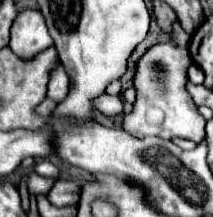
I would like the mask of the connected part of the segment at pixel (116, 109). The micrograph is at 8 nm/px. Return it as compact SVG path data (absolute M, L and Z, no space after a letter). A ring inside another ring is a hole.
M100 95L96 101L94 101L96 109L108 117L116 117L116 115L122 115L124 113L124 101L122 97L118 95Z

